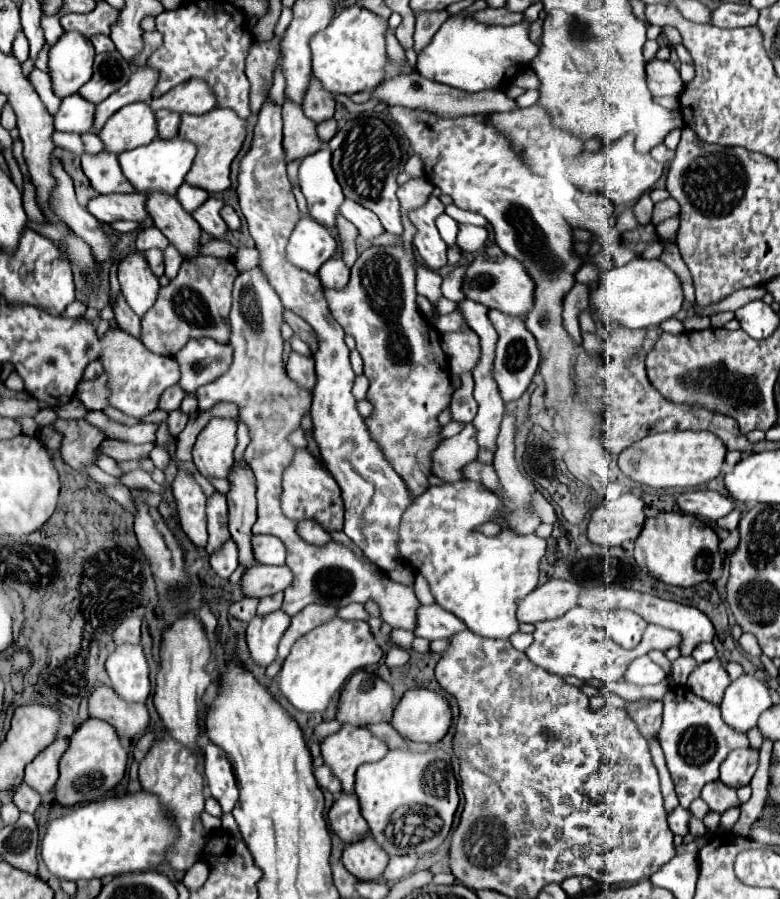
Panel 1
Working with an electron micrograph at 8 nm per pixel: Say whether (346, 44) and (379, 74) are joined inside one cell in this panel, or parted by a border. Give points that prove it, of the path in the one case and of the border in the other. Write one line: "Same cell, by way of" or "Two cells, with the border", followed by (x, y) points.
Same cell, by way of (357, 67)

